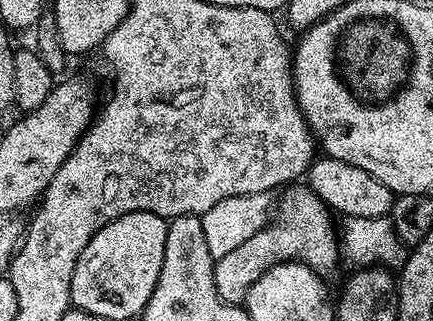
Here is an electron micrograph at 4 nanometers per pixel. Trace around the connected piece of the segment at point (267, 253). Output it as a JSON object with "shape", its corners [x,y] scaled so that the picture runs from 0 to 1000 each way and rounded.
{"shape":[[[700,567],[665,583],[654,604],[644,664],[640,648],[605,717],[584,729],[584,741],[575,741],[547,779],[520,791],[520,804],[497,813],[492,879],[501,891],[501,916],[520,941],[559,950],[584,879],[642,822],[702,822],[748,866],[762,863],[774,832],[785,832],[788,735],[778,698],[764,688],[764,651]]]}

